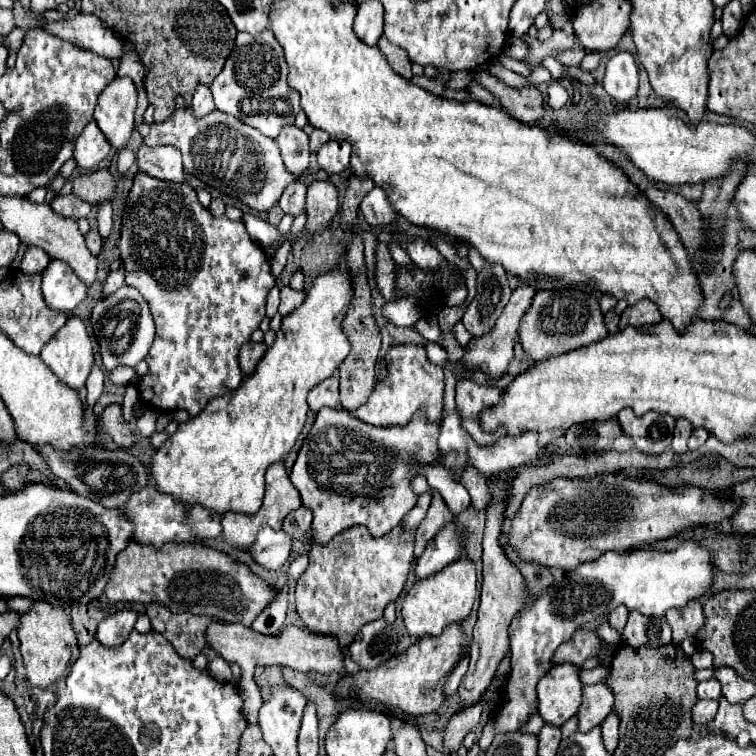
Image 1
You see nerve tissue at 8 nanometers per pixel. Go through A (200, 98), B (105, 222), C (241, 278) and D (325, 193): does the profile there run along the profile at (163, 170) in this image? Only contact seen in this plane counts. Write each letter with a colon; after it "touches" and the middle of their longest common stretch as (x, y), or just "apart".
A: apart
B: apart
C: touches (161, 179)
D: apart

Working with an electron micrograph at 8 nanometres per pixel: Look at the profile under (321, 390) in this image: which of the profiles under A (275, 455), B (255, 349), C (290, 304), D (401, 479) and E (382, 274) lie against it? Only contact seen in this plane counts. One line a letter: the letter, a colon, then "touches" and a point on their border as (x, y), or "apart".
A: touches (313, 387)
B: apart
C: apart
D: touches (328, 407)
E: apart

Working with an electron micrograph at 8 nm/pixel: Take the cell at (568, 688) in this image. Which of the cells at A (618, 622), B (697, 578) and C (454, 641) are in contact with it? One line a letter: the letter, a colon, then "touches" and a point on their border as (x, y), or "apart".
A: apart
B: touches (536, 687)
C: apart

